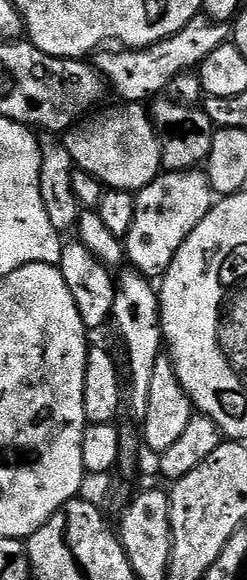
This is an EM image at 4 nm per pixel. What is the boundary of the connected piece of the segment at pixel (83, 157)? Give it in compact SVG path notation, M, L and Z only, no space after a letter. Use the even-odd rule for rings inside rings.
M120 101L117 107L97 110L63 132L62 142L73 164L93 175L105 188L135 193L162 174L160 137L149 108L140 103Z

